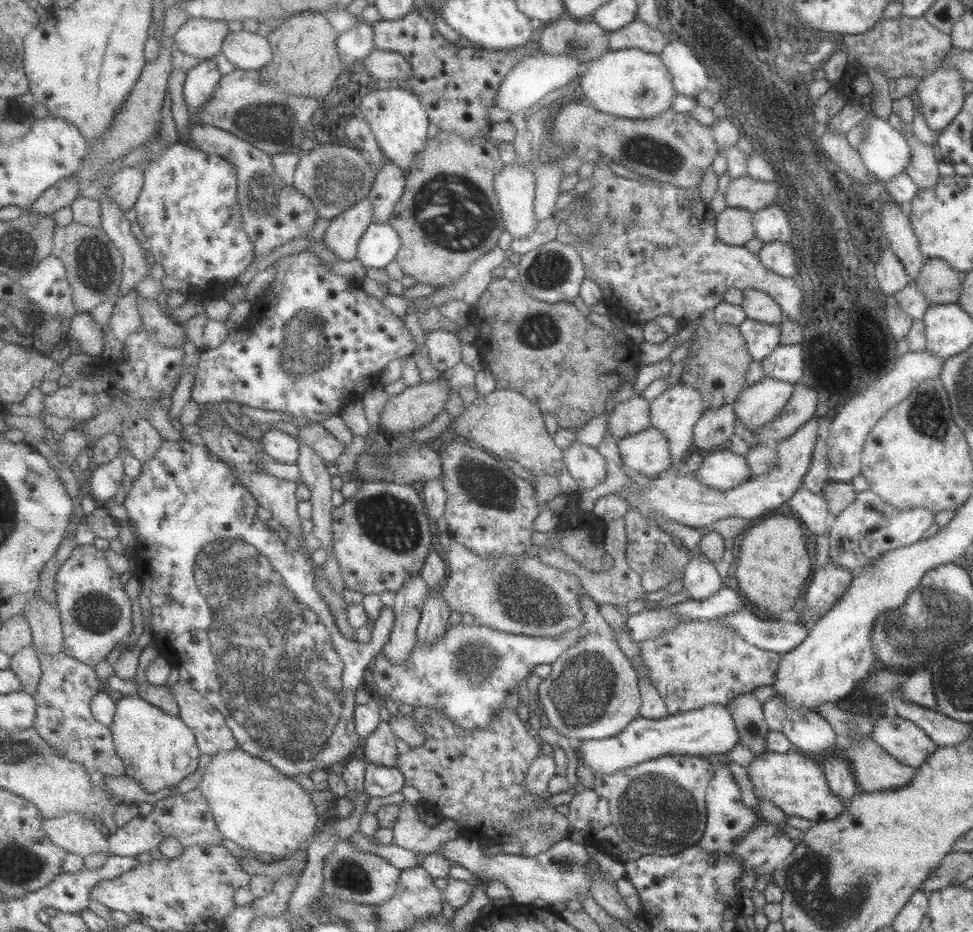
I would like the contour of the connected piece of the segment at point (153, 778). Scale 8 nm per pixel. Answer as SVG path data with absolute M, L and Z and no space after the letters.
M137 695L119 700L116 722L112 727L119 755L127 766L127 775L143 784L151 793L184 782L200 768L202 749L195 731L181 718Z

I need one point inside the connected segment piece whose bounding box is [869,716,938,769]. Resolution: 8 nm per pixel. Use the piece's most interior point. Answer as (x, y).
(901, 739)

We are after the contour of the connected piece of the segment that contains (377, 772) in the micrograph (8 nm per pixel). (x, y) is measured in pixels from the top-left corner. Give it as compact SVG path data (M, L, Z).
M369 763L365 790L371 796L392 796L402 792L407 784L407 776L400 766L382 766Z

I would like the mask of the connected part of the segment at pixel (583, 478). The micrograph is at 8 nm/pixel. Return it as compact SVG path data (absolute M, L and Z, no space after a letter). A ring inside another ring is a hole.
M577 442L566 450L566 456L568 470L583 490L594 488L606 480L606 459L597 448Z

